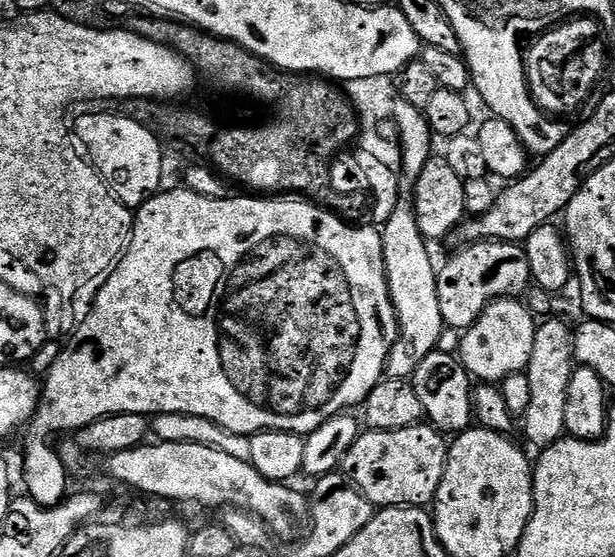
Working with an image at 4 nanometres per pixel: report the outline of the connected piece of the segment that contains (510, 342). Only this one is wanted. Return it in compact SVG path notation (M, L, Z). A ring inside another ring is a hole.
M501 297L490 302L479 318L462 334L463 342L457 348L457 356L476 382L502 383L509 375L526 370L529 355L533 355L537 320L523 303L513 297Z

